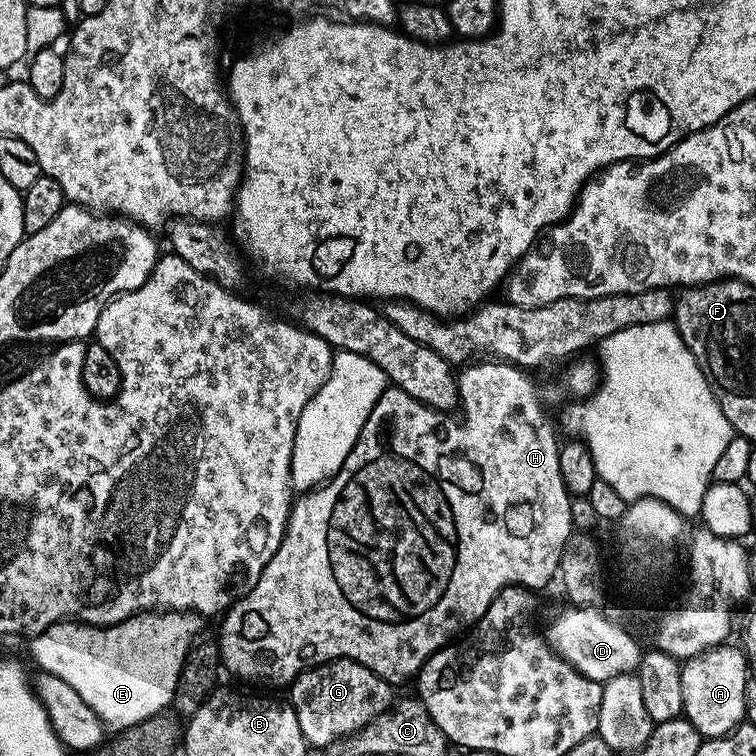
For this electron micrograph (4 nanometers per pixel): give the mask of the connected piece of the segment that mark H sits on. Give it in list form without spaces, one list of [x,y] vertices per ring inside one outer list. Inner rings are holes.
[[[484,358],[461,367],[458,372],[460,420],[455,420],[455,415],[447,412],[427,408],[422,402],[410,398],[410,394],[401,388],[385,388],[374,410],[370,410],[370,418],[366,418],[366,426],[362,426],[362,434],[358,434],[358,442],[350,450],[344,465],[327,482],[305,491],[301,495],[304,497],[293,503],[284,537],[274,558],[266,562],[266,570],[262,570],[260,577],[249,587],[252,589],[223,613],[224,621],[220,624],[218,637],[223,671],[240,680],[249,680],[252,684],[269,684],[272,688],[280,688],[283,684],[284,687],[291,685],[300,677],[300,673],[318,664],[326,664],[330,660],[353,660],[378,674],[387,684],[399,686],[408,679],[409,683],[439,648],[478,623],[482,614],[486,614],[490,602],[503,588],[519,586],[537,590],[546,587],[552,579],[555,581],[560,570],[560,559],[564,557],[564,547],[574,535],[570,522],[572,496],[562,482],[561,441],[556,440],[554,416],[548,413],[540,397],[539,386],[528,376],[531,375],[525,369],[495,358]]]

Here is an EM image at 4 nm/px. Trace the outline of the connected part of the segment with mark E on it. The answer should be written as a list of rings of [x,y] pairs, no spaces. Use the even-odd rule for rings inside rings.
[[[157,610],[141,612],[132,616],[121,624],[107,626],[93,626],[79,622],[61,622],[51,624],[36,636],[31,637],[32,656],[36,659],[36,668],[42,672],[49,672],[62,682],[70,682],[74,690],[98,714],[98,718],[109,729],[133,728],[138,722],[150,718],[154,714],[165,711],[173,703],[176,695],[176,683],[184,665],[186,654],[192,645],[197,643],[201,635],[201,617],[194,612],[174,612],[171,610]]]

